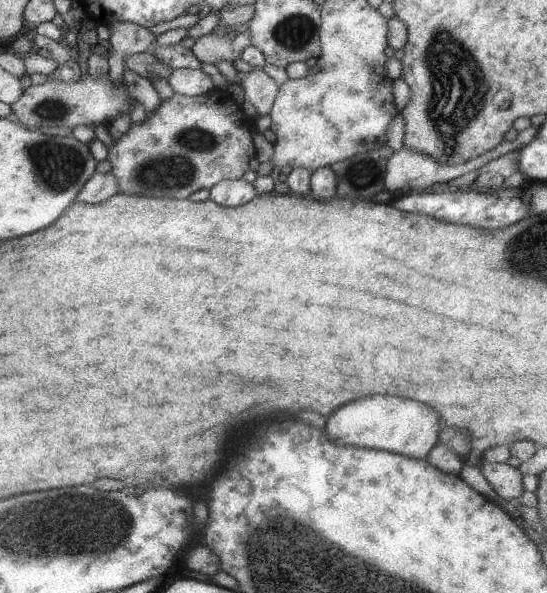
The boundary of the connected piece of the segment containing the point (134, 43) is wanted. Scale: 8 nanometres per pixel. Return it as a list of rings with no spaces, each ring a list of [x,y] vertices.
[[[114,20],[107,25],[110,30],[110,46],[112,46],[109,50],[110,58],[108,58],[109,75],[114,84],[120,84],[125,72],[126,58],[150,49],[157,36],[147,28],[131,22]]]

